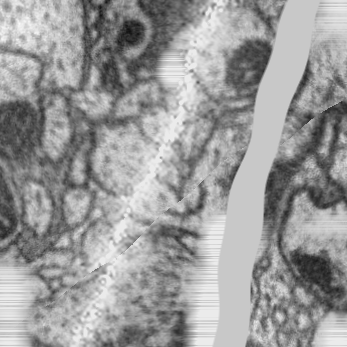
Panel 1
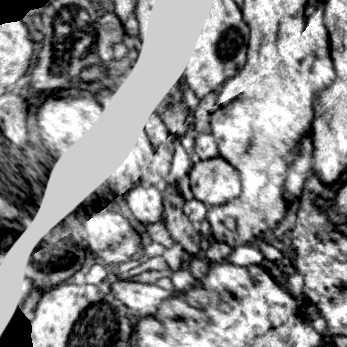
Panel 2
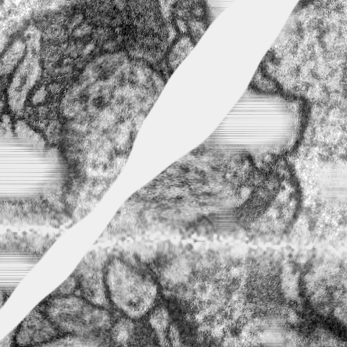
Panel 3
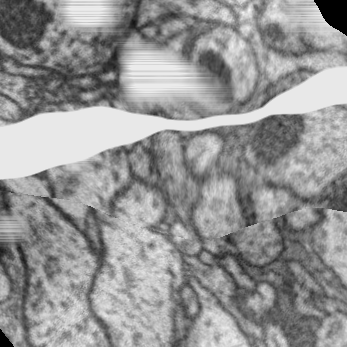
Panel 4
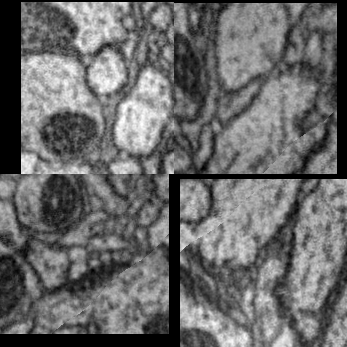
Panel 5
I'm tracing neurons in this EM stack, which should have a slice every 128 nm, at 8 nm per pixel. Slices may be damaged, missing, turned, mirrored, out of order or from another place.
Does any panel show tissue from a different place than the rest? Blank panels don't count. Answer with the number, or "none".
3

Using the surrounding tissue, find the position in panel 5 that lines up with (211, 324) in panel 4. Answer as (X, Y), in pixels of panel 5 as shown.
(225, 85)

